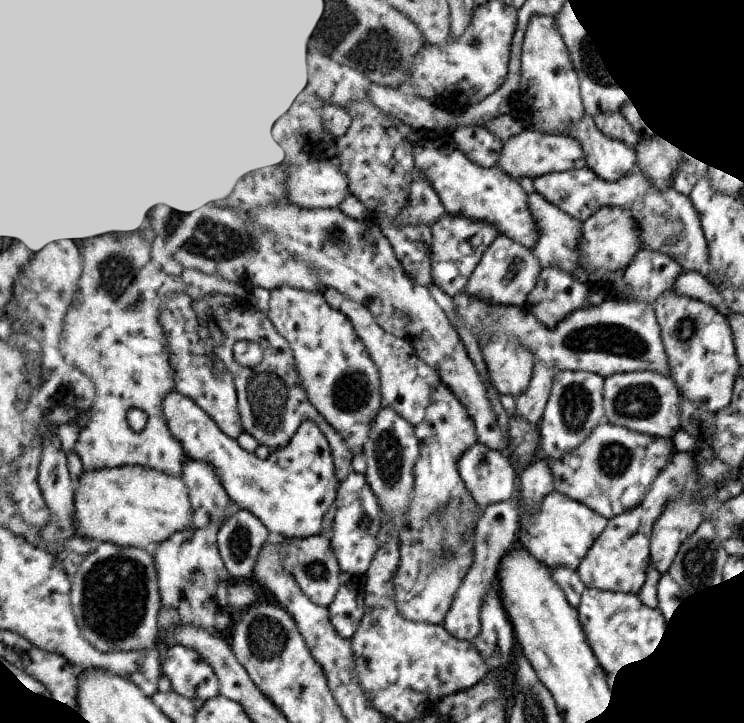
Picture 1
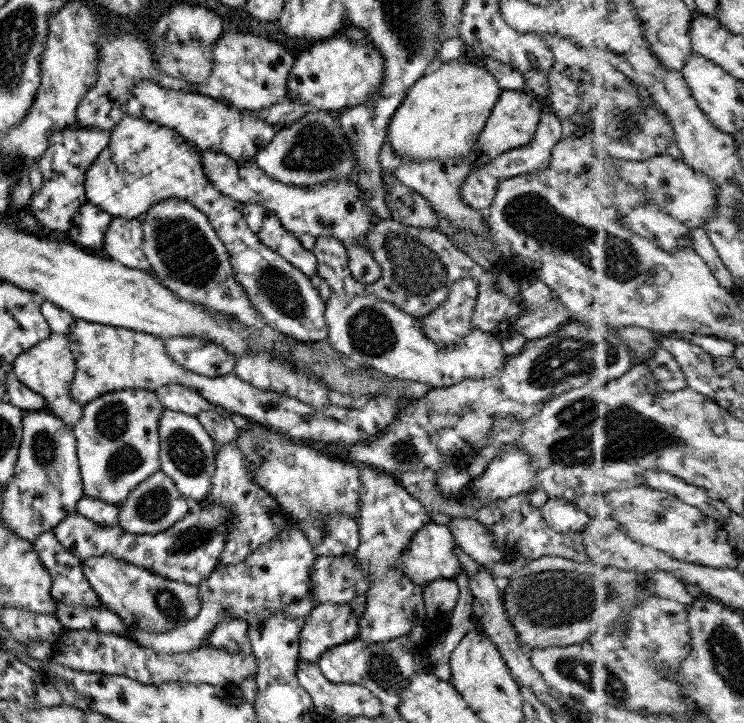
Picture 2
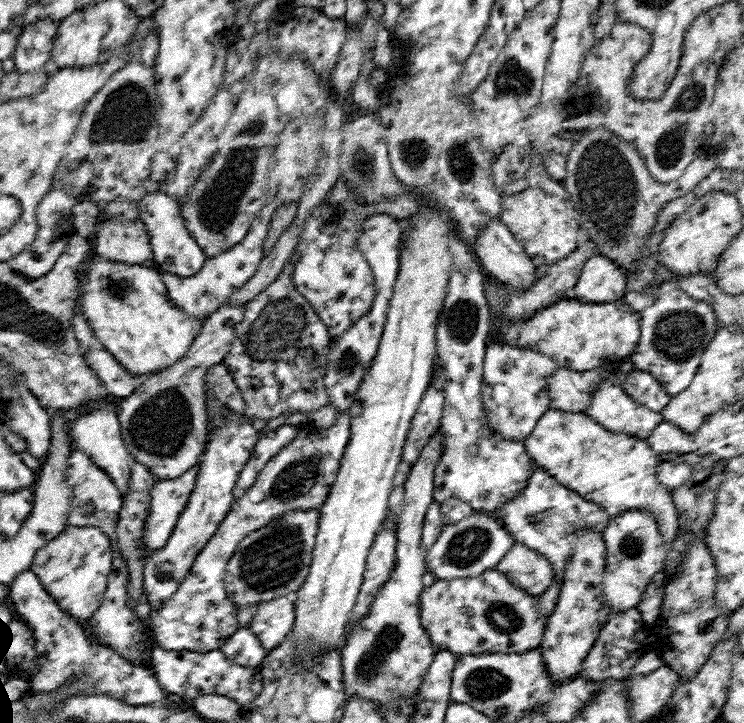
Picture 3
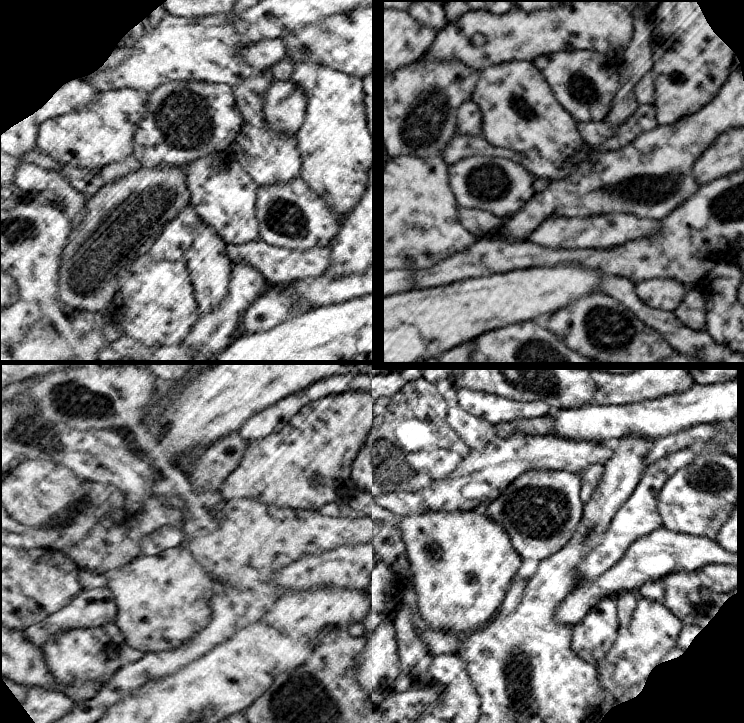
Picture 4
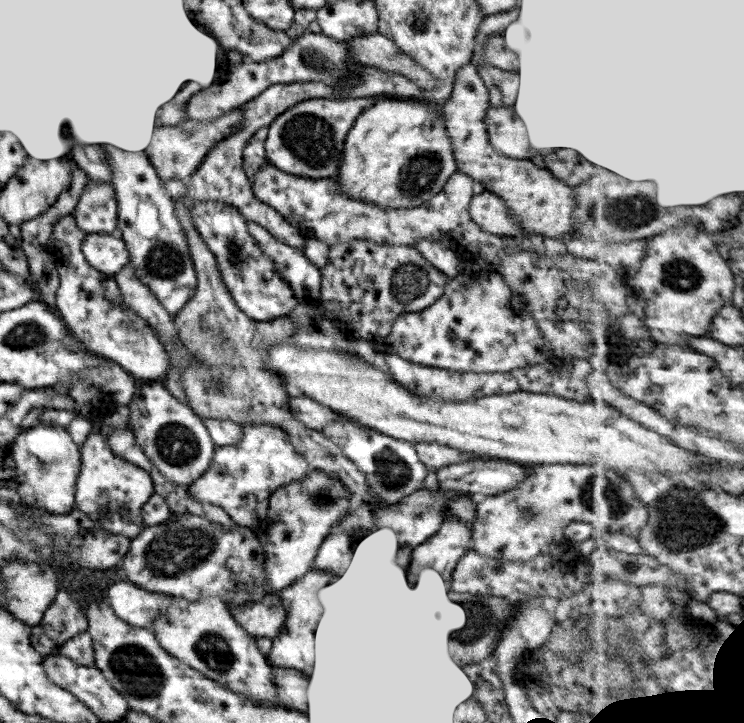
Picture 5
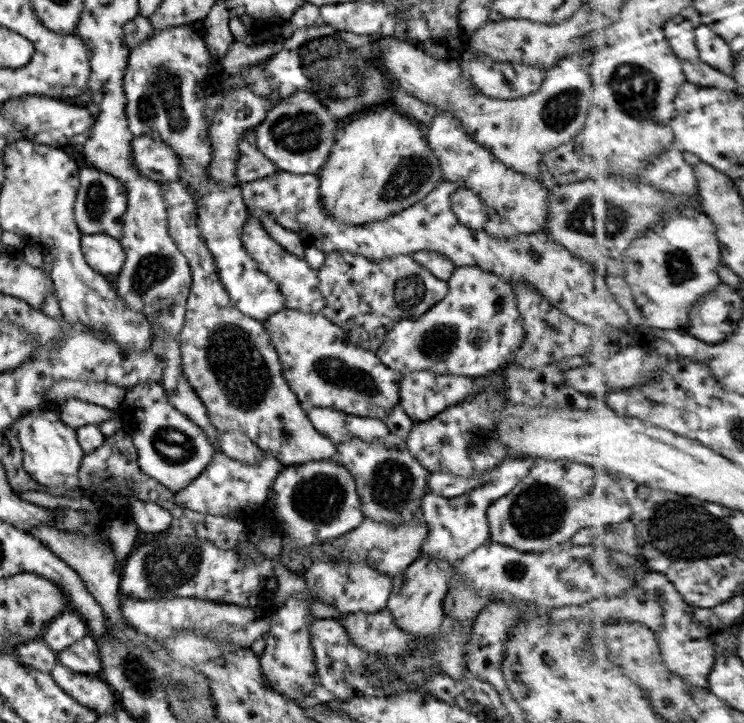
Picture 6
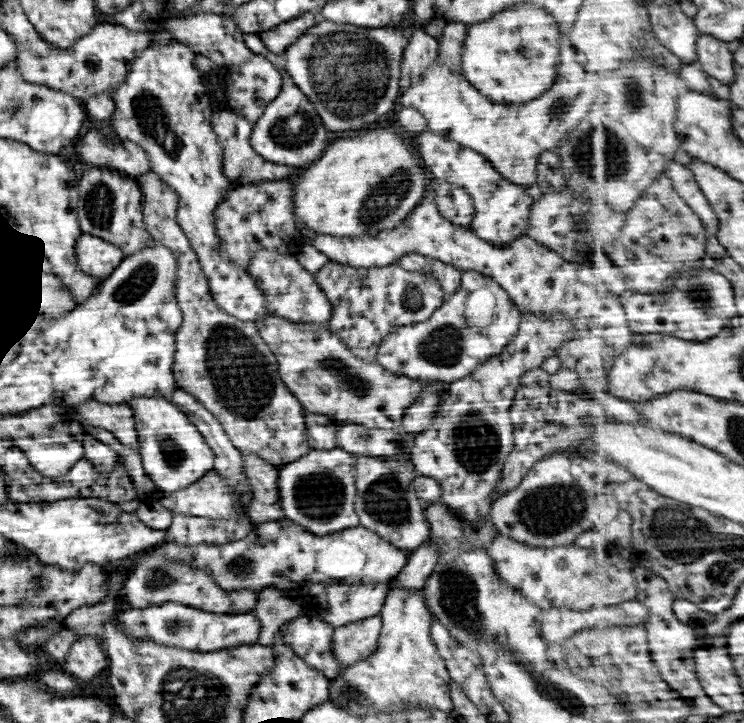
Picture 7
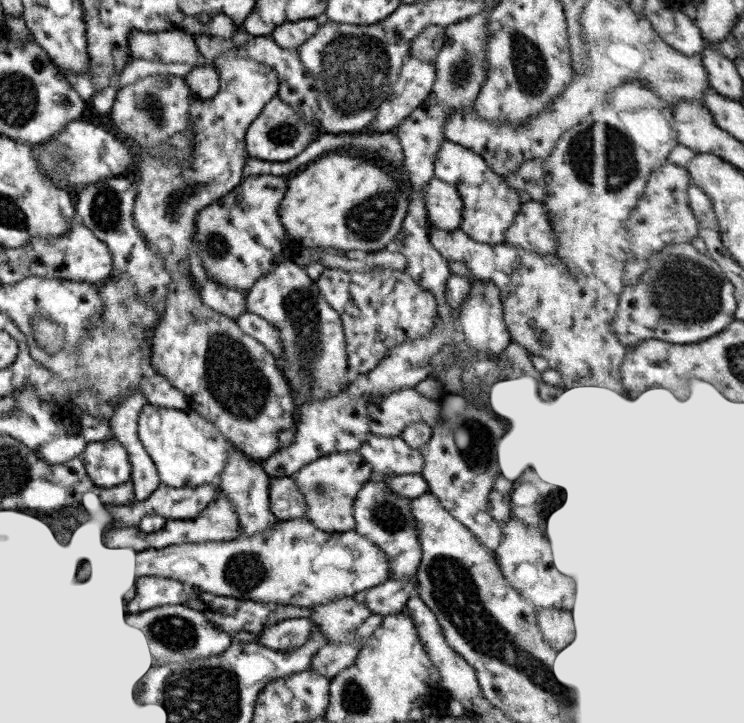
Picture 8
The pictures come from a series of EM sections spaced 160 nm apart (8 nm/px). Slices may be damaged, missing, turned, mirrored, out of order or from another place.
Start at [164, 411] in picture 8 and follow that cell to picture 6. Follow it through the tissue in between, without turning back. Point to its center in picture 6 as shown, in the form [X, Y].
[171, 450]

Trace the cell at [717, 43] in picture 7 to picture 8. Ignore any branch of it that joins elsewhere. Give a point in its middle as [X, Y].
[724, 74]

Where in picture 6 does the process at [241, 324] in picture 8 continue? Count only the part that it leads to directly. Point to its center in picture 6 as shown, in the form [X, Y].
[323, 368]

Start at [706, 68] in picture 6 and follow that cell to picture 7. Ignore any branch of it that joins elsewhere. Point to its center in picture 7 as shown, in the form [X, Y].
[695, 78]

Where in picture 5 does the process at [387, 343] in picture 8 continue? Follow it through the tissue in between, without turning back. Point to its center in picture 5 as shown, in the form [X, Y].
[364, 287]

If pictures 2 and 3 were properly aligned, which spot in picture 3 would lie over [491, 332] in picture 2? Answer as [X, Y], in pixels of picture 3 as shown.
[336, 244]

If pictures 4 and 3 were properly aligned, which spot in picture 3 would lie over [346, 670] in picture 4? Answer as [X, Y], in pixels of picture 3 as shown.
[134, 168]

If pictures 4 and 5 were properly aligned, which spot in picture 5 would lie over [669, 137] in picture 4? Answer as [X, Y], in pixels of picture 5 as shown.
[8, 371]

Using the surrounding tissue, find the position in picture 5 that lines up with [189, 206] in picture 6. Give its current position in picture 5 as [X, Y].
[189, 206]

